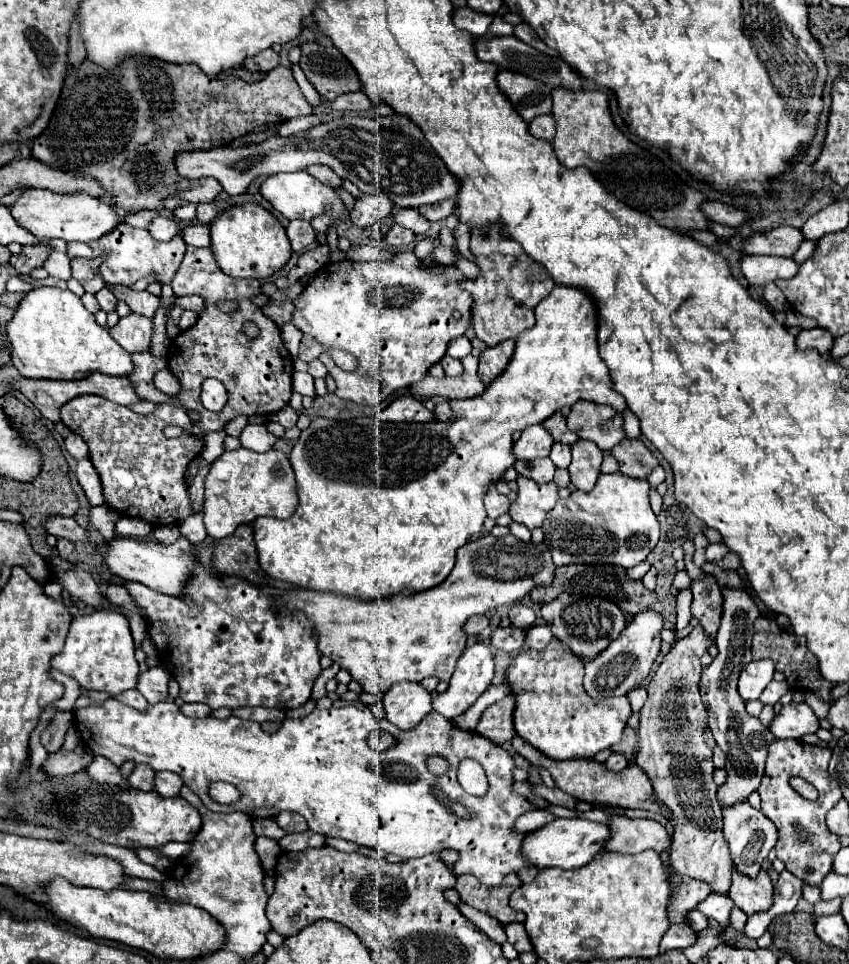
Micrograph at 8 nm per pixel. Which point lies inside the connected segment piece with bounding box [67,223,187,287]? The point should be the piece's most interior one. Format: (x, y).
(130, 253)

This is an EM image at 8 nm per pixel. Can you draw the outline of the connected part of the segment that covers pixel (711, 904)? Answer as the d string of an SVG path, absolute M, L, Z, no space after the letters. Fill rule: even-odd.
M711 893L703 903L699 903L699 911L707 917L713 917L719 925L721 931L725 931L729 927L729 915L731 909L735 907L735 903L729 899L727 893Z

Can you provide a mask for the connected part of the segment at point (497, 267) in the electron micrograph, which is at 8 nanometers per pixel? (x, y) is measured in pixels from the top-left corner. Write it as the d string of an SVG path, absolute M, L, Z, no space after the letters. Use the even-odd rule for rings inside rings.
M497 223L491 225L487 233L483 233L481 229L471 231L471 253L479 267L479 275L475 279L461 281L459 285L473 295L471 321L477 337L489 347L495 347L507 339L519 337L521 331L533 327L533 309L551 293L555 283L537 261L527 257L517 241L501 235L501 227ZM527 271L533 271L533 281L527 279Z

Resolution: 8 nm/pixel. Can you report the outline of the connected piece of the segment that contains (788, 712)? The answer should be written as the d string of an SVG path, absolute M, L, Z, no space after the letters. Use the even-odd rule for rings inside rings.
M791 701L783 705L781 711L769 723L769 731L777 739L799 739L807 733L815 733L819 729L819 719L807 703Z

